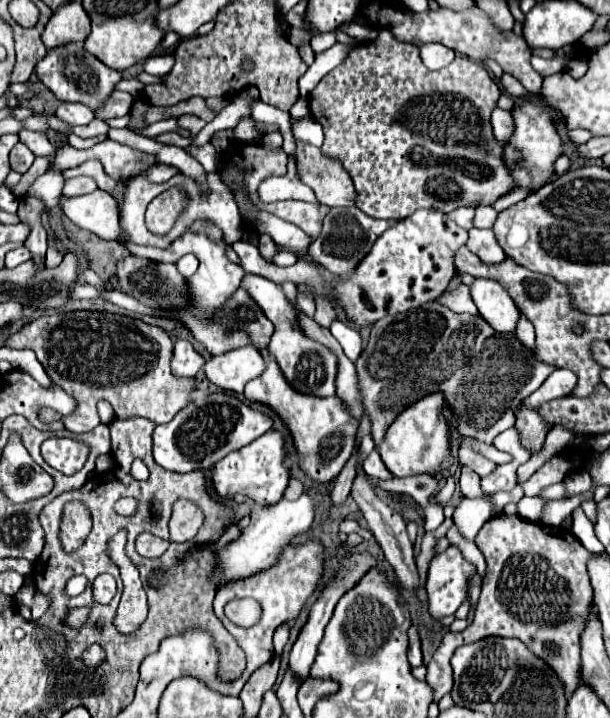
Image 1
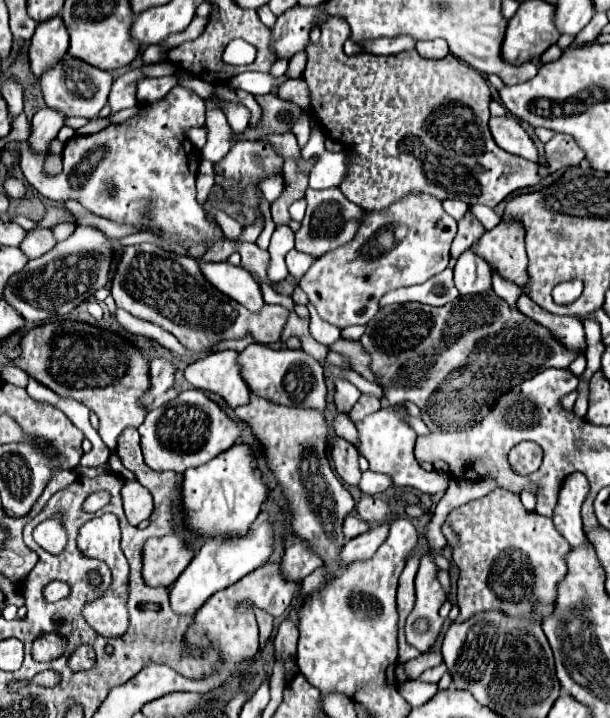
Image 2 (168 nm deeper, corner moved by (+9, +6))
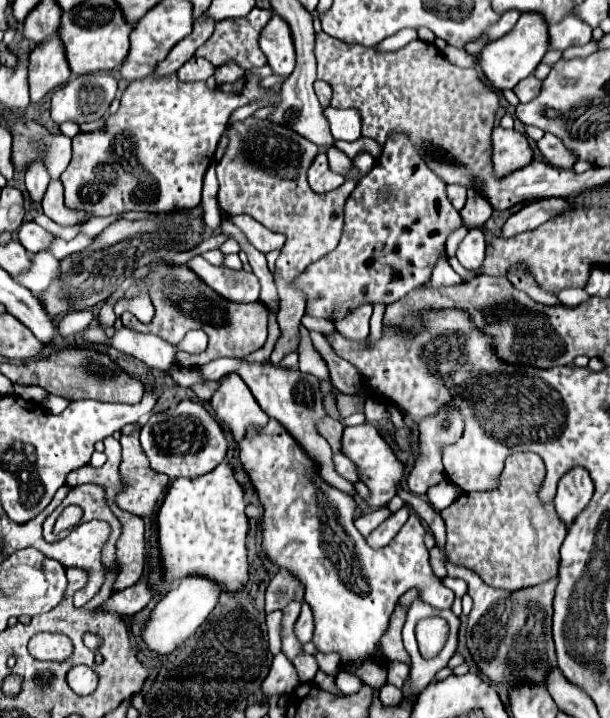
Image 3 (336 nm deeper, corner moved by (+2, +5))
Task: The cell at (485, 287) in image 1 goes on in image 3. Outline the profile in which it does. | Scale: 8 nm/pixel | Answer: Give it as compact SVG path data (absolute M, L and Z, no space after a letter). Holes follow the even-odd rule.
M469 229L465 239L459 243L455 257L465 269L479 269L485 259L485 235L481 229Z

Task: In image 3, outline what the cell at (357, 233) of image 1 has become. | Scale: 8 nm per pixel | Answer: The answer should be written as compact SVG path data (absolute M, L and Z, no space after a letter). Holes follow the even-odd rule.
M253 115L243 121L231 121L227 125L229 145L223 159L217 163L219 179L219 205L231 215L251 215L255 221L265 225L275 233L287 237L285 247L277 257L275 283L281 297L281 311L277 315L281 335L271 353L271 363L279 361L297 351L299 347L299 325L305 315L305 297L295 291L289 283L301 275L311 263L319 261L323 255L333 251L341 239L343 231L343 207L345 199L351 195L355 181L345 181L341 187L329 193L313 193L307 183L307 169L319 147L309 139L293 133L293 129L277 125L269 119L255 119Z

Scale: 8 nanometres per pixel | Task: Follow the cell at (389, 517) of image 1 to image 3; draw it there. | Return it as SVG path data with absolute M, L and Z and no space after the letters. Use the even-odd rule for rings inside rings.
M329 415L323 417L319 423L317 423L317 431L327 439L327 443L331 445L333 453L339 453L341 447L341 435L343 435L343 425L337 421L337 419L331 419Z

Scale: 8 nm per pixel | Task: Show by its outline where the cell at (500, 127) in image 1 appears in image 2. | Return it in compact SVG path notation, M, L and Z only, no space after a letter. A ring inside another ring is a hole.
M512 114L492 116L490 132L502 150L512 154L524 154L526 160L538 162L538 148L534 146L530 136L524 132L524 128L518 124L518 120Z

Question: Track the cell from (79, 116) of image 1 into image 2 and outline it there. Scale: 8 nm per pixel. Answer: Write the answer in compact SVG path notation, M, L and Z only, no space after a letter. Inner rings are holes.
M42 108L32 118L32 134L28 138L30 146L36 152L48 152L50 140L56 138L58 130L64 126L66 116L60 112L54 112L54 108Z

